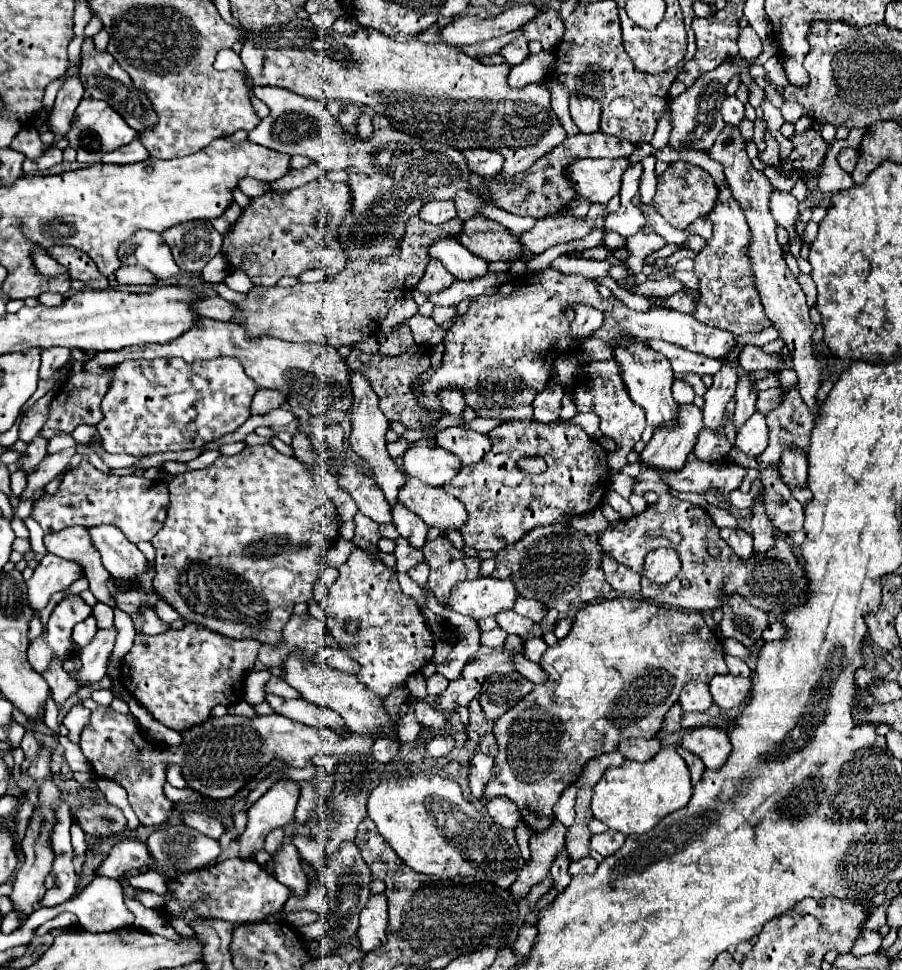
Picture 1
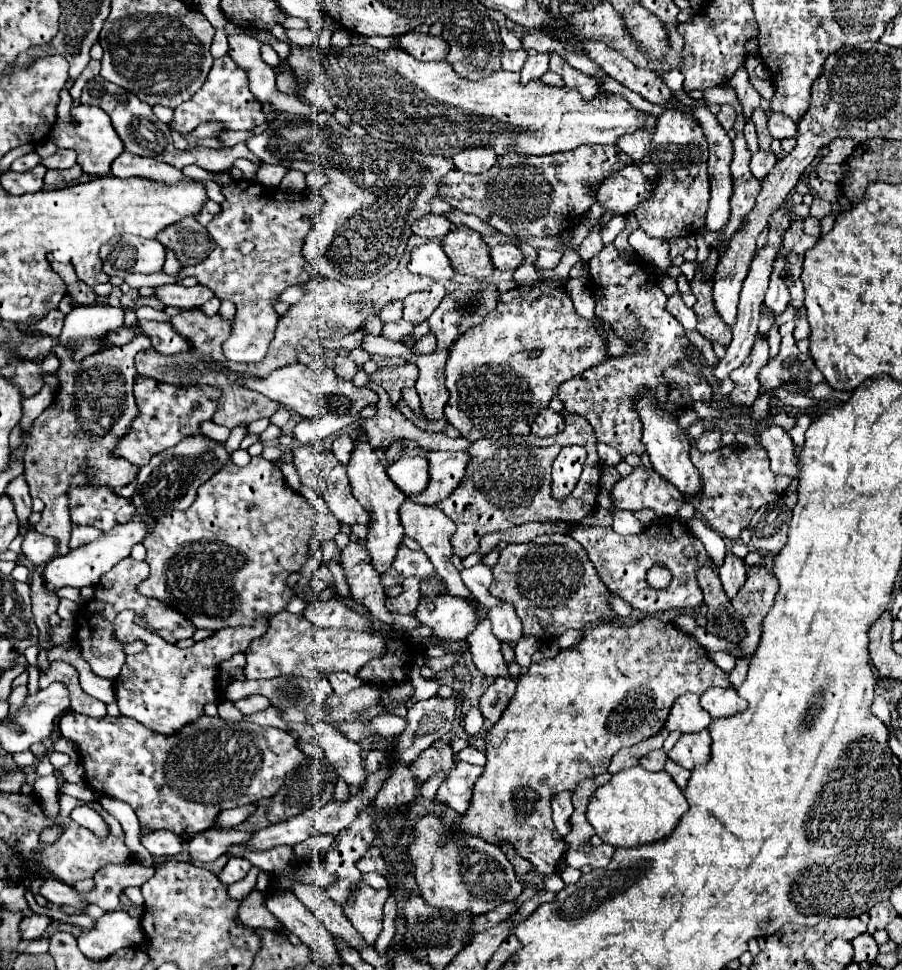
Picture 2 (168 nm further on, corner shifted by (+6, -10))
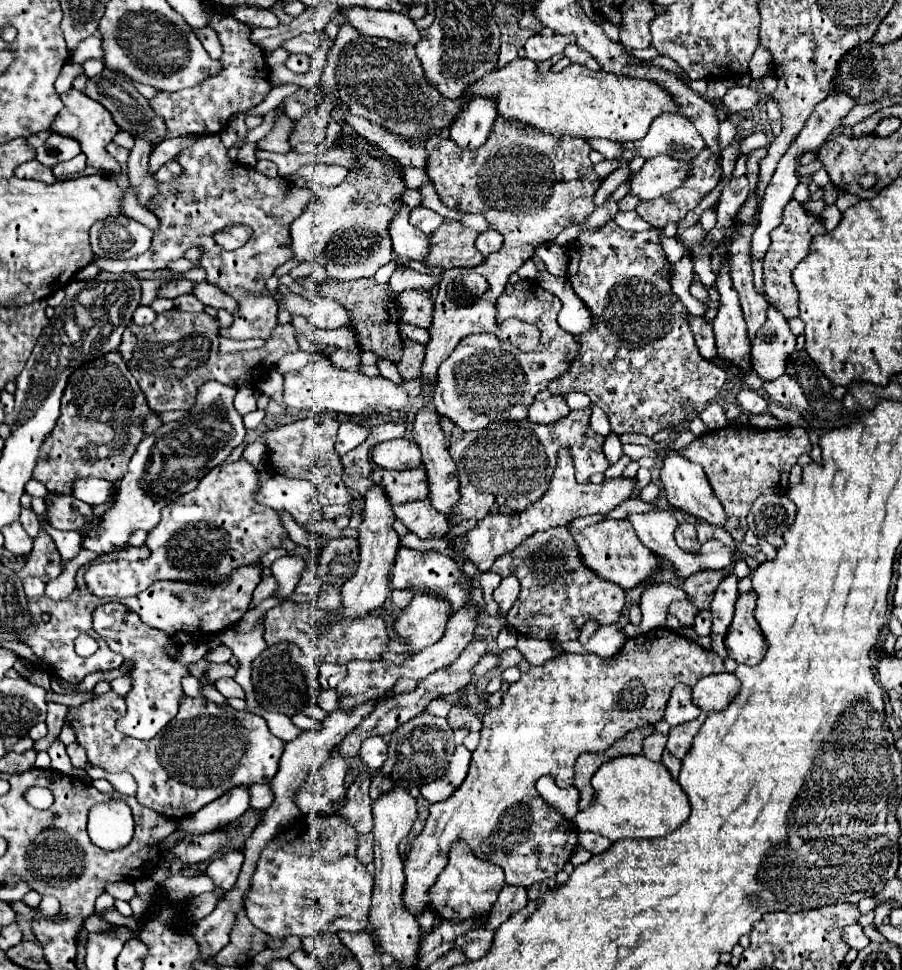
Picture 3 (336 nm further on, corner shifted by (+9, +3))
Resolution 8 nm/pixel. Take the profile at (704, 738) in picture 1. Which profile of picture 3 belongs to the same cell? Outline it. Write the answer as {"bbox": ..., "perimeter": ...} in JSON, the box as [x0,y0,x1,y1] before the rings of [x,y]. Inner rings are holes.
{"bbox":[667,712,705,758],"perimeter":[[[701,712],[699,718],[689,720],[689,722],[683,722],[683,724],[679,724],[679,726],[673,726],[673,728],[669,730],[667,750],[669,750],[671,754],[675,754],[677,758],[683,758],[683,756],[689,752],[689,748],[691,748],[691,744],[693,744],[693,738],[695,738],[697,732],[701,730],[703,722],[705,722],[705,714]]]}

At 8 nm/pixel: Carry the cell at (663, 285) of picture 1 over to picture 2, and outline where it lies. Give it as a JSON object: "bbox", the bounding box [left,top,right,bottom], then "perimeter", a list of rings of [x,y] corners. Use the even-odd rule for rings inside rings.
{"bbox":[666,293,696,331],"perimeter":[[[676,293],[676,295],[672,295],[672,297],[668,297],[668,307],[666,307],[680,323],[682,323],[682,327],[686,329],[686,331],[694,331],[696,329],[696,315],[692,313],[692,309],[688,309],[686,305],[684,305],[684,301],[680,299],[680,293]]]}

